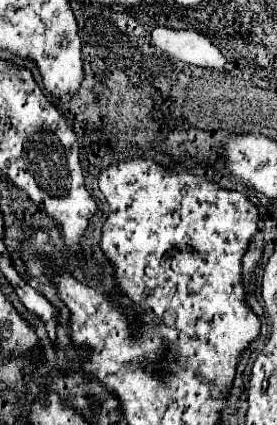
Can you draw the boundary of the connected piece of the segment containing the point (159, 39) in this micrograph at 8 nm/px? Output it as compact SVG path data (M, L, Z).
M154 27L148 31L150 43L164 51L168 57L194 63L198 67L224 67L226 59L222 51L204 35L196 31L174 31L168 27Z

